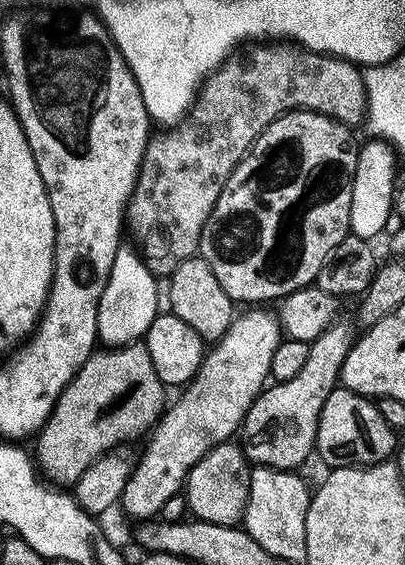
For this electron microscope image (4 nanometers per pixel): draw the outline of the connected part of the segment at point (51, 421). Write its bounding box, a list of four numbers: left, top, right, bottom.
[36,341,167,488]

